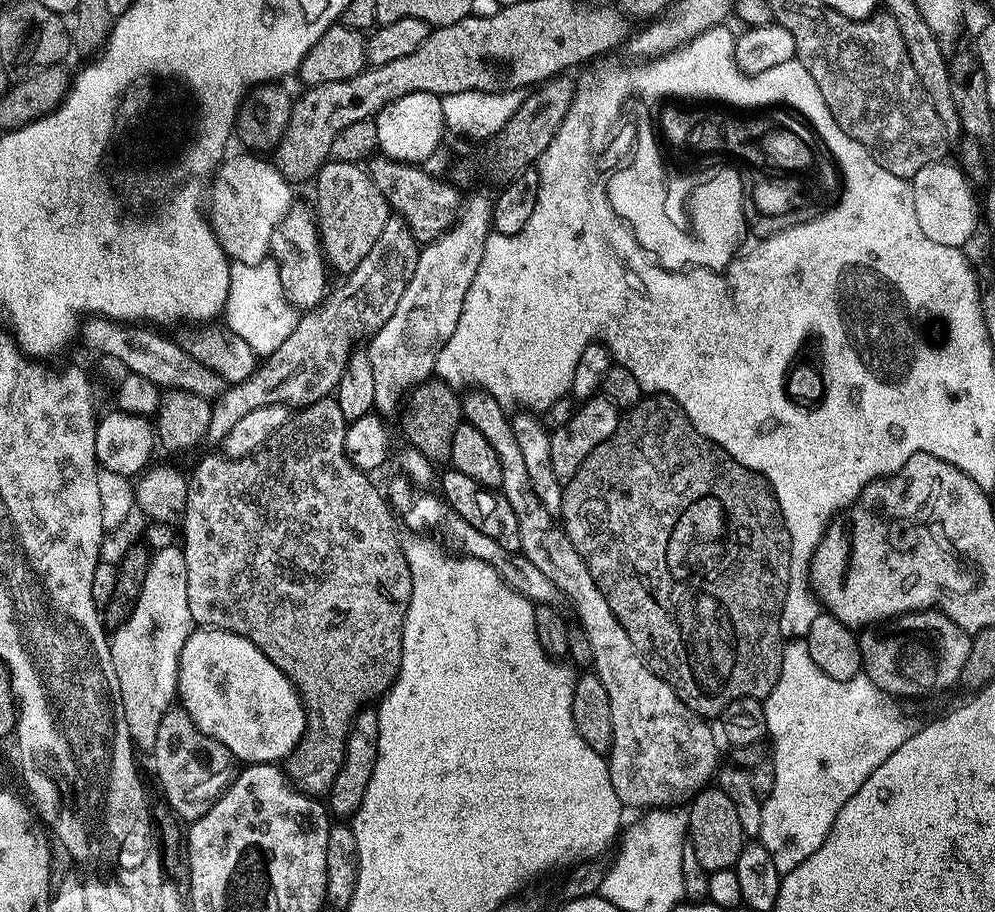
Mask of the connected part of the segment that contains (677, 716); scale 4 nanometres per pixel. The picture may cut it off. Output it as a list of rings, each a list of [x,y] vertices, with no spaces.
[[[469,387],[460,396],[460,415],[463,423],[474,426],[486,442],[490,442],[494,454],[498,454],[498,462],[502,466],[502,486],[499,491],[510,502],[510,510],[514,510],[514,518],[518,518],[518,542],[520,552],[526,559],[538,566],[538,570],[546,574],[560,591],[565,601],[572,603],[572,612],[575,623],[580,624],[590,638],[590,654],[592,655],[591,667],[597,678],[606,686],[606,694],[610,698],[610,719],[614,721],[614,738],[612,750],[607,753],[606,759],[610,770],[610,782],[614,782],[614,794],[618,794],[621,805],[636,808],[639,804],[644,806],[670,806],[674,800],[685,800],[694,793],[703,789],[709,783],[708,780],[717,775],[716,759],[720,752],[716,749],[716,736],[705,717],[699,716],[694,710],[680,701],[678,694],[662,678],[658,678],[648,669],[648,664],[640,656],[640,651],[630,642],[630,634],[622,630],[622,622],[614,618],[614,610],[610,610],[610,602],[602,598],[602,590],[590,578],[590,570],[586,570],[586,562],[582,562],[582,554],[574,550],[574,542],[564,533],[563,527],[558,523],[557,517],[546,510],[543,501],[535,494],[530,484],[529,475],[525,467],[525,459],[522,458],[521,449],[517,439],[514,438],[512,421],[505,405],[494,398],[484,388]]]

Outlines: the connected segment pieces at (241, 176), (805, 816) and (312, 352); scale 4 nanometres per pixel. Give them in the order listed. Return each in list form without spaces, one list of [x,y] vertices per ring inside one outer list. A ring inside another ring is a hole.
[[[260,154],[243,155],[229,155],[214,178],[210,223],[229,261],[240,266],[260,266],[265,263],[264,256],[269,255],[274,233],[293,211],[293,185],[271,159]]]
[[[804,638],[793,640],[784,645],[780,677],[772,693],[762,703],[764,705],[764,713],[766,714],[768,736],[770,741],[772,740],[773,750],[776,751],[774,753],[776,777],[774,778],[774,790],[766,797],[762,804],[762,830],[758,840],[759,843],[766,846],[766,850],[770,850],[770,858],[774,858],[774,866],[783,874],[794,870],[794,866],[801,864],[806,857],[814,854],[814,850],[818,850],[818,846],[822,846],[822,842],[826,842],[826,838],[830,834],[830,830],[834,826],[834,820],[838,818],[842,806],[846,806],[846,802],[859,790],[862,782],[866,782],[866,778],[870,778],[870,774],[874,774],[874,770],[878,770],[878,766],[882,766],[882,762],[886,762],[886,758],[890,758],[890,754],[894,754],[894,750],[898,750],[898,746],[902,746],[902,742],[906,742],[906,738],[912,736],[918,727],[918,721],[912,716],[907,716],[896,705],[899,703],[893,697],[887,696],[878,686],[874,686],[874,682],[870,682],[868,676],[861,674],[849,680],[835,680],[826,674],[822,674],[822,670],[818,670],[818,666],[814,666],[814,658],[810,658],[808,642]]]
[[[390,214],[386,220],[386,226],[382,228],[382,234],[377,242],[374,242],[373,249],[362,258],[355,270],[347,273],[345,284],[335,291],[334,289],[329,291],[316,309],[301,315],[286,340],[257,365],[250,378],[245,382],[229,385],[223,395],[216,398],[212,405],[207,441],[216,442],[216,444],[223,443],[234,424],[257,408],[278,404],[289,408],[303,408],[312,405],[314,401],[327,399],[341,380],[349,354],[357,345],[355,343],[359,338],[365,339],[375,335],[398,308],[399,299],[402,298],[402,293],[409,284],[414,267],[417,265],[419,249],[420,246],[413,239],[412,232],[406,227],[404,220],[398,215]]]

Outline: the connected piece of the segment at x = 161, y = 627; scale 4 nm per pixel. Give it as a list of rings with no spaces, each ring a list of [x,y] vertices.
[[[176,556],[176,568],[172,568],[168,576],[164,576],[164,572],[160,572],[160,576],[152,572],[152,580],[145,582],[148,588],[142,586],[133,613],[120,628],[111,633],[109,648],[114,668],[118,672],[122,706],[132,743],[137,749],[151,750],[158,738],[158,722],[162,722],[162,714],[166,714],[166,710],[173,707],[177,699],[180,655],[194,625],[190,602],[186,602],[184,556]]]

